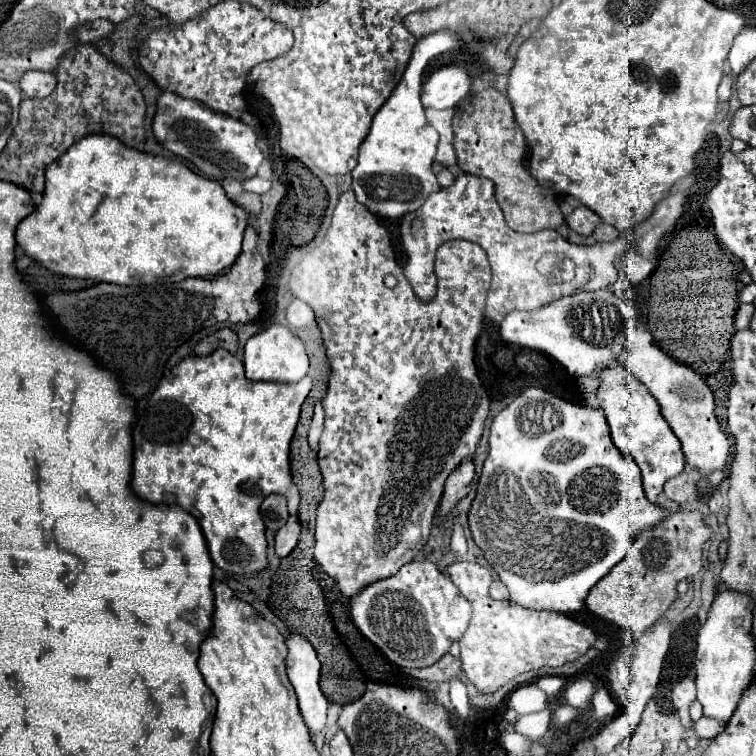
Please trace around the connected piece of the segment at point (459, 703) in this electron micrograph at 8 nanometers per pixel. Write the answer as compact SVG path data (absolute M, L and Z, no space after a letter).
M458 677L450 679L450 699L452 699L452 705L456 707L458 715L462 719L468 719L470 703L468 703L468 693L466 693L466 683Z

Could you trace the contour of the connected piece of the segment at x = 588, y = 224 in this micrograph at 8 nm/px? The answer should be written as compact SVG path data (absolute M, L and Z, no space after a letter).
M580 205L580 207L576 207L576 209L566 217L566 223L568 223L568 227L570 227L572 231L576 231L578 235L592 235L594 229L596 229L596 225L600 223L600 217L598 217L594 211L590 211L588 207Z

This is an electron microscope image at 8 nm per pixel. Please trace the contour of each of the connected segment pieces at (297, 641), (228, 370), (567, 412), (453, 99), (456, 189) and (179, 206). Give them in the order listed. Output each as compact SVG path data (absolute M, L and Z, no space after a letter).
M300 635L288 637L288 649L288 679L298 695L304 723L314 737L324 729L328 717L328 699L320 691L320 661L314 647Z
M216 349L212 355L208 357L186 357L182 359L166 377L162 377L162 381L158 383L156 391L152 393L152 397L146 401L144 409L140 411L140 417L138 417L138 423L132 431L132 437L134 437L134 471L132 471L132 489L134 493L144 499L144 501L150 501L154 505L160 505L160 503L166 503L168 505L178 505L182 507L184 511L188 511L192 517L198 519L200 527L202 527L202 533L206 537L206 543L208 543L208 549L210 549L210 557L212 561L228 571L228 573L254 573L254 571L260 571L266 567L266 535L264 535L264 523L262 523L262 517L260 517L260 503L264 501L266 495L270 493L277 493L283 495L288 499L287 508L290 515L297 515L300 495L296 485L292 483L292 477L290 477L290 463L288 463L288 453L290 453L290 439L294 435L294 429L296 429L296 423L298 423L298 417L300 417L300 407L304 403L304 399L308 397L310 389L312 389L314 383L312 377L304 377L300 383L292 383L292 385L284 385L284 383L259 381L248 381L244 377L244 365L226 349Z
M528 387L526 391L522 391L508 407L504 407L492 421L490 425L490 451L488 457L484 461L482 467L482 475L478 479L478 489L476 489L476 497L470 505L470 513L468 513L468 523L470 523L470 531L472 531L472 539L474 543L484 551L486 561L490 563L490 567L498 573L500 581L508 587L510 591L510 601L518 603L522 607L528 609L550 609L550 611L560 611L560 613L576 613L580 609L584 609L584 601L590 593L590 589L604 577L610 573L610 569L620 563L630 545L636 541L636 537L650 529L652 525L664 521L670 515L670 509L664 509L658 503L650 503L644 495L642 489L642 479L640 479L640 469L636 465L634 459L630 459L628 455L624 455L610 437L610 429L606 423L606 417L600 409L592 409L592 407L580 407L574 403L568 403L540 387Z
M442 67L434 71L422 85L422 105L426 109L446 111L452 109L452 119L458 101L462 101L470 91L470 77L462 67Z
M468 173L456 177L454 185L432 193L424 201L424 205L420 209L416 209L414 213L406 213L402 217L400 237L402 237L402 247L408 255L404 275L414 291L414 295L420 301L432 301L432 297L436 297L436 275L434 275L436 249L450 239L466 239L466 241L478 243L488 253L488 261L492 267L492 285L490 285L488 299L486 299L486 317L490 317L494 323L502 323L504 315L508 315L512 311L534 311L548 303L554 303L560 297L574 295L578 289L580 291L598 291L598 289L612 287L618 279L616 265L618 265L618 261L622 261L622 257L630 249L628 237L618 237L616 241L596 243L596 245L588 247L588 245L572 245L554 229L544 229L538 233L512 231L506 225L504 215L494 199L494 183L490 179L468 175Z
M94 133L94 135L88 135L80 141L76 141L72 149L68 149L60 159L56 159L54 163L50 163L46 167L46 189L44 189L42 203L36 205L36 209L18 223L16 243L24 249L24 253L30 259L34 259L38 265L42 265L48 271L58 273L58 275L106 281L106 283L116 283L116 285L152 283L158 277L174 277L178 281L184 281L188 277L214 277L214 275L220 275L224 269L230 269L242 251L242 235L244 235L246 225L248 225L246 211L226 197L226 193L218 181L212 181L212 179L206 179L206 177L194 173L182 161L168 159L162 155L142 153L138 149L130 149L126 145L120 145L120 141L114 139L112 135Z

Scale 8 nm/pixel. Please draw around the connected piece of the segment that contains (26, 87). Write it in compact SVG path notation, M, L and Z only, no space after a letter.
M28 71L28 75L20 79L20 89L28 99L46 99L56 89L56 75L46 71Z

